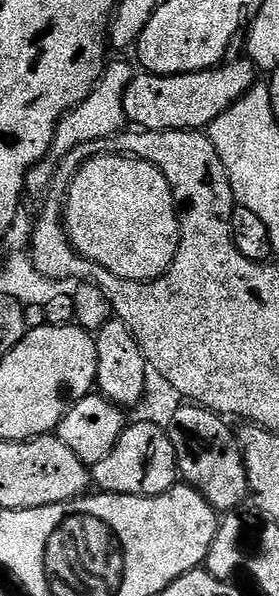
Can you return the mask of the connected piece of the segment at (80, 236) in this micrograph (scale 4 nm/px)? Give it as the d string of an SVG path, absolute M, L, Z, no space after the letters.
M97 155L77 172L63 200L65 232L71 244L84 259L115 273L127 281L149 283L169 272L181 244L181 216L167 177L155 165L131 155Z

